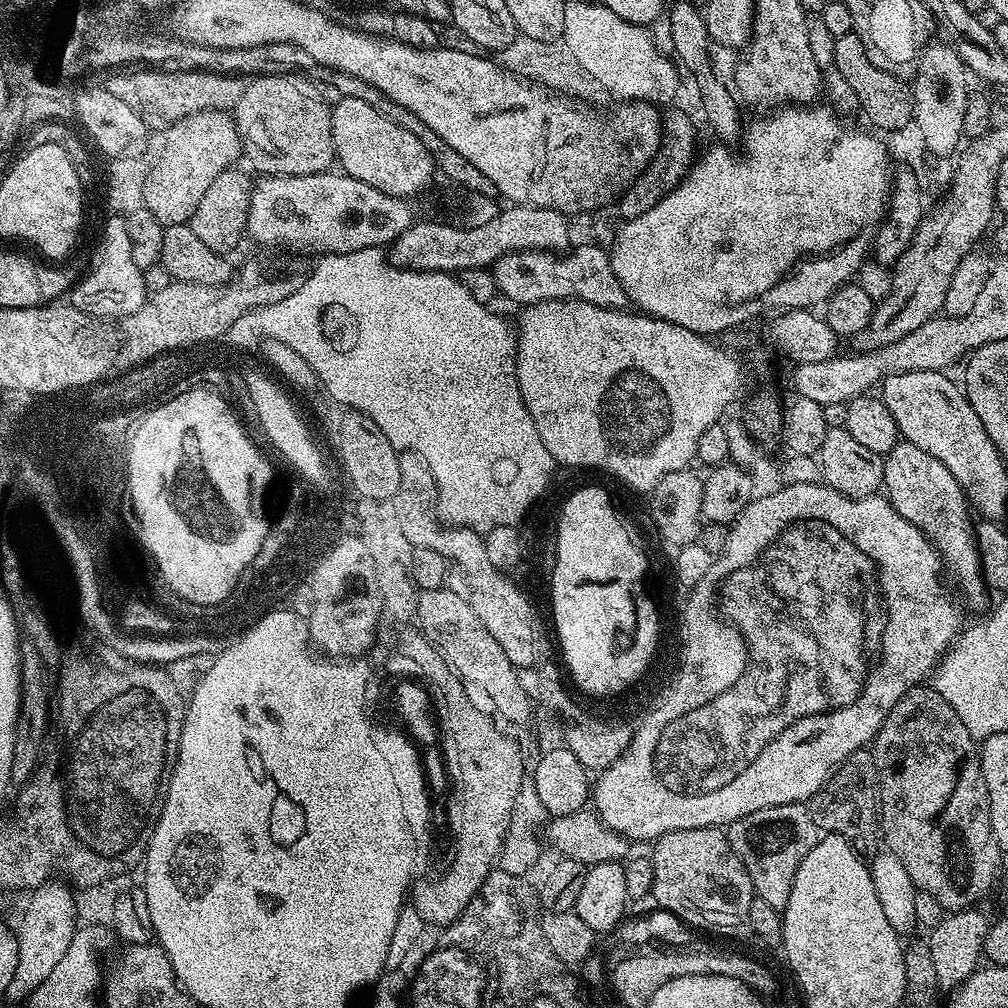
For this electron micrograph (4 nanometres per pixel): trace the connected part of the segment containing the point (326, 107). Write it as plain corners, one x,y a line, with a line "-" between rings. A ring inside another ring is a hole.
287,74
287,75
257,75
250,79
250,86
247,87
246,94
242,96
236,103
234,109
234,119
236,129
240,132
240,142
242,152
245,157
252,159
254,167
264,176
309,176
310,174
318,174
319,172
329,171
333,167
336,160
336,151
334,150
334,134
332,133
332,110
329,101
324,101
320,97
320,92
308,80
303,80
303,75

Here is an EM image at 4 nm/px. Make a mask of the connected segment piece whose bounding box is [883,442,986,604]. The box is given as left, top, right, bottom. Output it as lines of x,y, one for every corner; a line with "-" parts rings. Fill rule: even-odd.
901,442
884,457
884,486
886,499
896,513
913,524
927,538
943,567
956,575
962,591
972,604
984,600
986,585
980,574
980,553
976,551
973,521
968,521
970,505
963,490
954,482
954,474
938,462
926,450
907,442

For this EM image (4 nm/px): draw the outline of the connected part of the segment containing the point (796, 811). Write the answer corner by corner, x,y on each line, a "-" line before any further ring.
801,802
754,810
754,814
746,814
727,825
726,835
734,854
738,854
742,866
746,866
746,874
750,874
753,893
762,902
782,910
790,902
790,890
798,866
802,866
802,858
814,850
822,833
814,826
807,803

